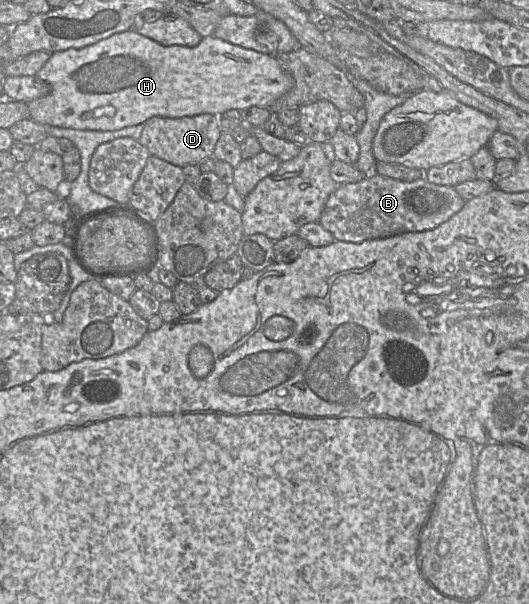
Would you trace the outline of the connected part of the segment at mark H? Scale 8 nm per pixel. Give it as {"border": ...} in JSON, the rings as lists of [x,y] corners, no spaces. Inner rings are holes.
{"border":[[[128,30],[116,33],[106,39],[100,40],[95,44],[81,49],[67,49],[65,51],[55,52],[50,59],[36,74],[37,78],[50,85],[51,91],[48,95],[31,100],[27,103],[29,109],[29,118],[34,122],[45,126],[67,127],[79,130],[91,131],[114,131],[125,127],[145,123],[151,117],[180,118],[195,116],[200,114],[222,115],[228,110],[244,110],[253,106],[268,108],[270,105],[288,93],[293,87],[293,78],[282,69],[281,65],[274,56],[257,52],[255,50],[245,49],[231,44],[213,35],[203,37],[200,43],[195,47],[186,47],[180,45],[163,46],[154,40],[141,35],[135,30]]]}

